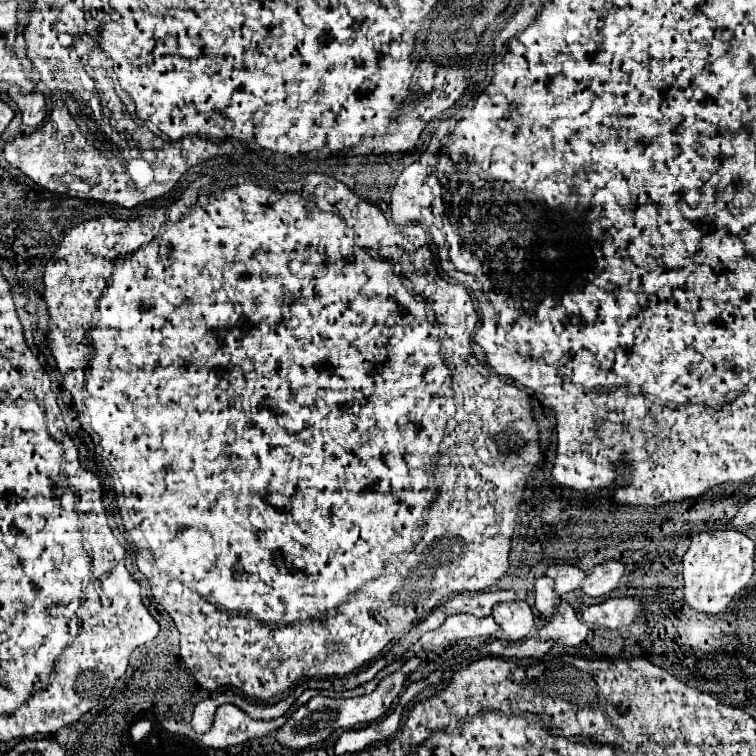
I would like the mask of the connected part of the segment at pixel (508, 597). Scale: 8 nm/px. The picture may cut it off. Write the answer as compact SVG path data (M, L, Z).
M483 591L475 595L459 595L447 603L447 613L473 613L475 617L491 615L493 605L503 601L513 601L513 591Z

